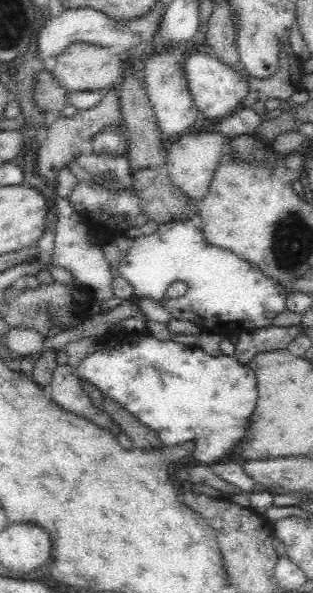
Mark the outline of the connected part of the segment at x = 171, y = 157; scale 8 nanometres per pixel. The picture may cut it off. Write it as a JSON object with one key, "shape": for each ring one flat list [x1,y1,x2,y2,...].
{"shape":[[189,131,187,134,170,141,167,150,168,174,173,185,176,185,189,199,199,201,209,193,209,186,217,166,221,164,220,159,227,151,229,139,217,132]]}

